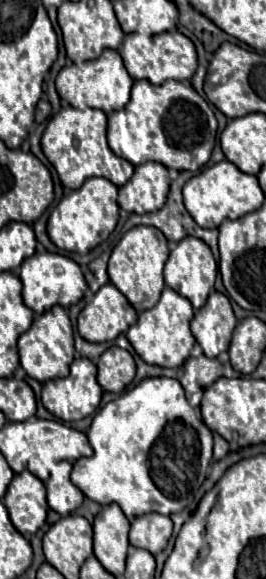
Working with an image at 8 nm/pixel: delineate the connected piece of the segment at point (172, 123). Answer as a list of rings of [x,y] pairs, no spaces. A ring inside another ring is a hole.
[[[135,80],[129,104],[109,116],[107,128],[109,148],[119,158],[135,166],[153,160],[173,170],[191,172],[197,172],[211,158],[215,136],[217,118],[207,100],[201,98],[189,82],[177,80],[167,80],[159,86],[149,80]]]

